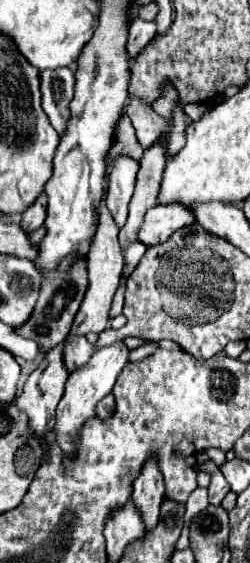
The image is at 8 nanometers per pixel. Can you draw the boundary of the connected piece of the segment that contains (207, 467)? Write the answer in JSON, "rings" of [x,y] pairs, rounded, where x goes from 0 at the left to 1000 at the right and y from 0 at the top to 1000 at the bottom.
{"rings":[[[824,817],[824,821],[792,821],[792,824],[776,824],[776,835],[784,835],[784,842],[800,842],[800,838],[840,842],[840,863],[832,863],[840,895],[880,899],[888,885],[920,874],[920,860],[912,860],[904,849],[888,845],[880,831],[872,831],[848,817]]]}

